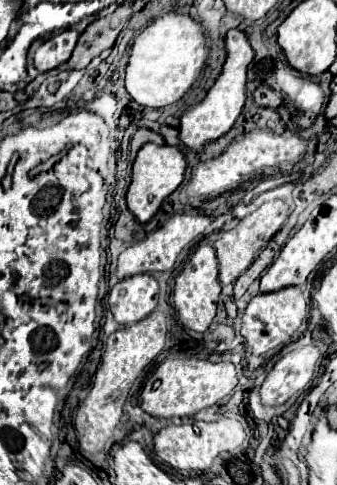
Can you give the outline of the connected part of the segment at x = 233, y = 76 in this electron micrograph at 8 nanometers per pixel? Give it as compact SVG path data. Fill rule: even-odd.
M231 29L225 35L225 49L227 49L227 57L225 57L223 69L221 69L219 77L215 79L213 87L207 91L207 95L201 103L193 105L189 111L183 113L181 123L179 123L181 143L185 143L189 149L195 149L195 151L199 151L209 141L215 141L221 135L225 135L233 127L235 119L239 117L239 113L245 105L245 81L247 81L247 67L253 59L253 49L251 49L245 33L237 31L237 29Z

